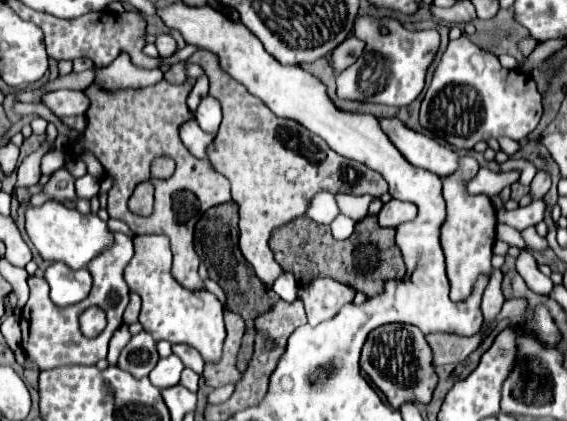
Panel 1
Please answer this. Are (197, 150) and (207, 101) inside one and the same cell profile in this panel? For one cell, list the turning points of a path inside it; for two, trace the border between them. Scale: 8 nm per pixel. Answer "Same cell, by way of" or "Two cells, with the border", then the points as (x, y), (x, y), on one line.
Two cells, with the border (195, 118), (196, 122), (198, 122), (202, 130), (211, 133), (217, 133)

